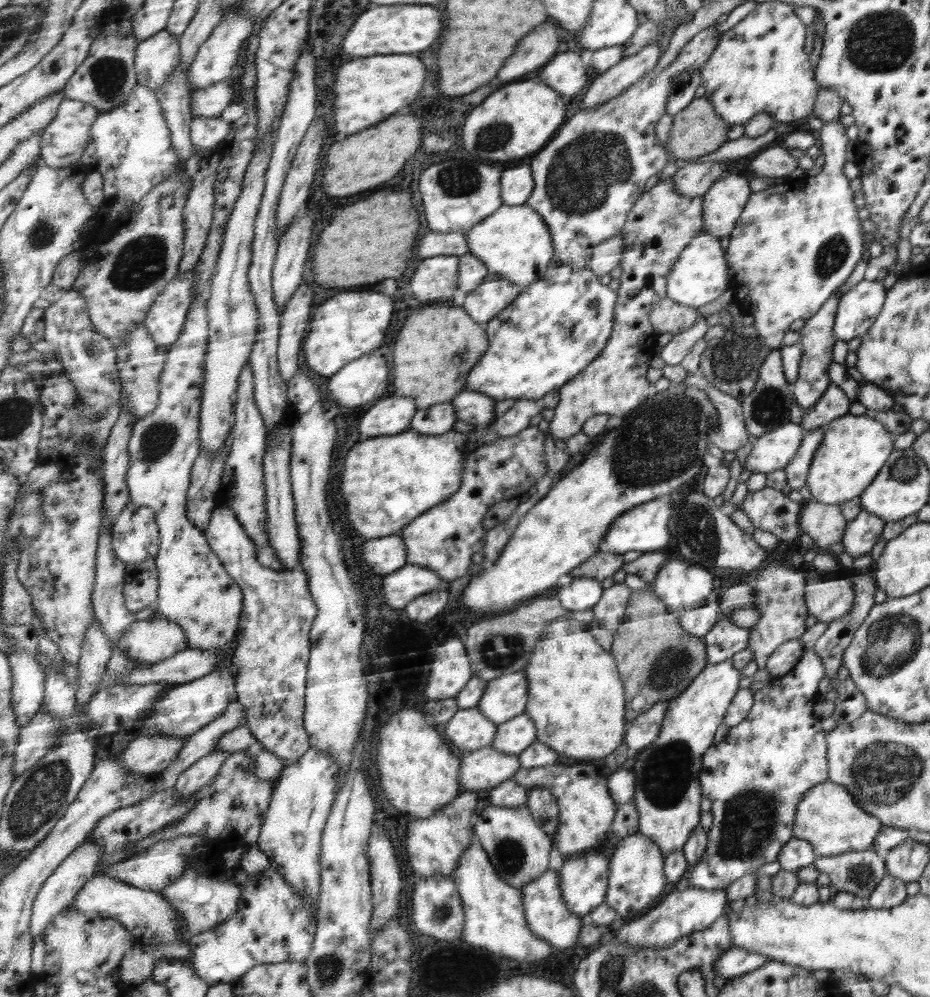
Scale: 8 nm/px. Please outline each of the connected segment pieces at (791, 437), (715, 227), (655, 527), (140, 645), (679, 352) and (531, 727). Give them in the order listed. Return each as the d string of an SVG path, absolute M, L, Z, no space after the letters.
M792 421L754 438L753 448L746 460L746 470L768 473L786 468L797 456L802 438L802 425Z
M742 171L727 172L720 177L702 196L706 232L720 238L731 234L752 194L750 178Z
M665 495L652 500L652 504L642 504L640 508L632 508L632 512L628 512L628 516L622 516L620 520L616 520L616 524L612 526L612 532L608 532L608 540L604 540L605 553L618 553L623 555L628 550L640 550L647 553L652 550L659 551L664 546L668 546L670 542L670 532L668 532L668 522L672 516L672 500L669 495Z
M158 617L158 619L150 619L135 622L132 630L128 632L123 640L120 640L120 648L128 652L128 655L138 659L145 665L154 665L172 658L178 652L190 649L191 640L186 635L186 629L180 623L170 619L170 617Z
M704 316L699 319L688 330L683 330L680 334L675 334L673 338L659 352L660 358L664 360L668 366L676 366L680 364L684 358L692 350L692 347L703 338L708 332L708 323Z
M528 713L515 716L498 725L491 748L508 754L520 755L538 740L538 726Z

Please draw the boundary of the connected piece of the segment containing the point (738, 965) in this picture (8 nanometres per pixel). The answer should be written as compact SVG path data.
M734 946L731 951L727 951L719 962L715 964L715 973L732 979L748 972L753 972L770 961L771 958L768 956L755 954L744 948L736 948Z

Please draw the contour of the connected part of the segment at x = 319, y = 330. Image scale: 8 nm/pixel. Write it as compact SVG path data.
M342 292L322 306L318 306L308 322L308 330L303 341L306 364L320 376L336 374L348 362L370 354L384 344L390 320L394 314L394 298L382 292Z

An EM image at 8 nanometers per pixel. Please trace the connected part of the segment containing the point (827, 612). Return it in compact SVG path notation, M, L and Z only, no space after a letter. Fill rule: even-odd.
M810 569L807 582L807 606L808 615L813 614L817 621L832 622L836 618L842 618L851 612L856 601L856 592L852 587L852 581L847 574L840 577L821 573L814 569Z

